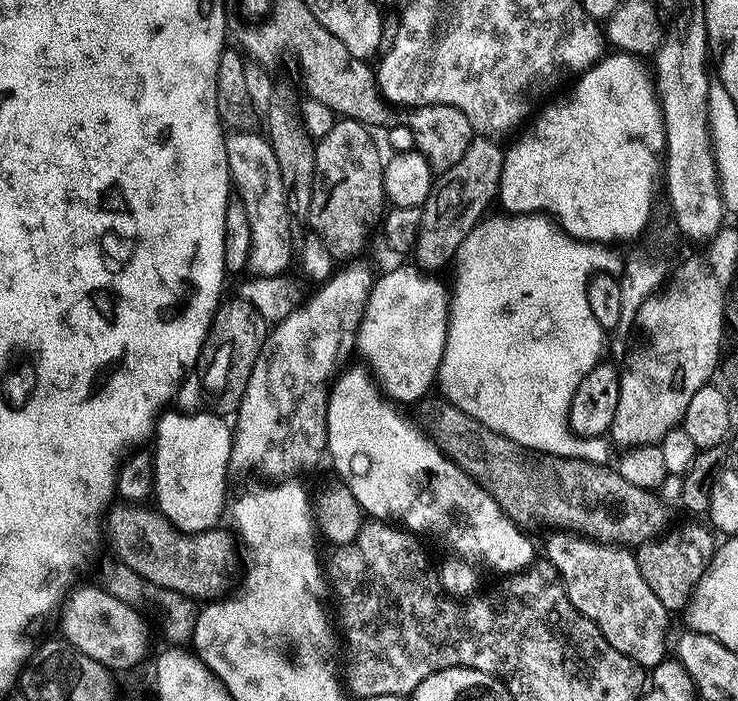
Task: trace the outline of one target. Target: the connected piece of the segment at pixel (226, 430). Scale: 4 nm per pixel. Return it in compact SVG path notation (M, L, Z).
M164 410L160 413L155 422L154 440L156 438L156 452L151 453L152 458L152 490L151 495L156 498L154 501L155 507L158 511L172 524L173 528L183 534L191 534L193 532L206 532L210 528L217 527L221 522L220 515L225 515L226 500L224 504L224 495L228 492L228 468L232 464L232 434L233 429L230 427L223 415L217 414L215 411L207 410L208 412L170 412Z

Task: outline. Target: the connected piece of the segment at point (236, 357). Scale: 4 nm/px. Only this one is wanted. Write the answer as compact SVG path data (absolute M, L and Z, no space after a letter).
M233 298L229 304L221 303L216 309L204 340L204 351L200 353L198 368L204 371L204 392L212 399L211 407L217 413L232 414L239 409L246 394L246 382L250 382L254 362L269 331L269 321L264 320L262 314L250 306L250 302Z

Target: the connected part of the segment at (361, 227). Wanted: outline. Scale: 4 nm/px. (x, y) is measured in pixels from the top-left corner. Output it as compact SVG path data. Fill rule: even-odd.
M340 118L331 130L320 137L315 145L314 172L310 206L306 217L311 231L326 242L326 250L334 258L352 258L364 244L368 226L385 207L384 166L385 157L380 157L372 141L369 125L359 120Z

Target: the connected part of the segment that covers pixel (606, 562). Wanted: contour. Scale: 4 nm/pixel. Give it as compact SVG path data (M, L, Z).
M556 530L553 533L544 544L544 552L549 562L556 567L555 575L559 583L564 585L564 593L573 606L590 618L594 626L598 626L602 638L606 638L614 650L629 656L641 669L651 670L662 663L666 659L667 652L664 651L670 648L670 638L668 642L667 636L670 613L662 606L662 602L658 602L658 598L654 598L654 590L646 586L646 578L642 578L642 570L638 570L635 555L627 547L601 542L572 530Z

